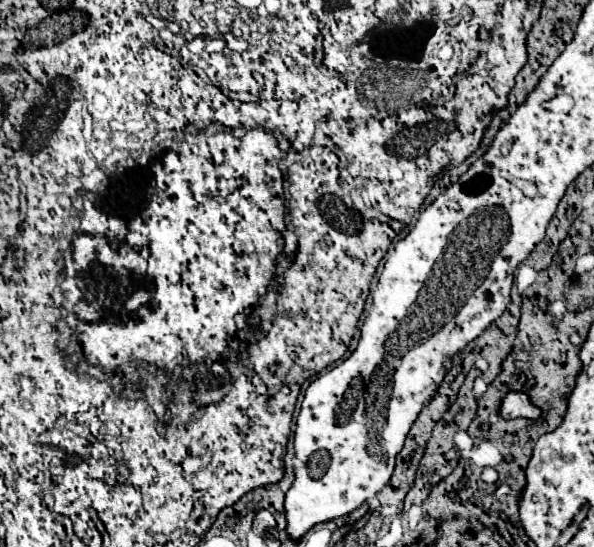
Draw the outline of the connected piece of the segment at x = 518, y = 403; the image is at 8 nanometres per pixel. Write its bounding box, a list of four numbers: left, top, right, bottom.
[500,391,540,419]

